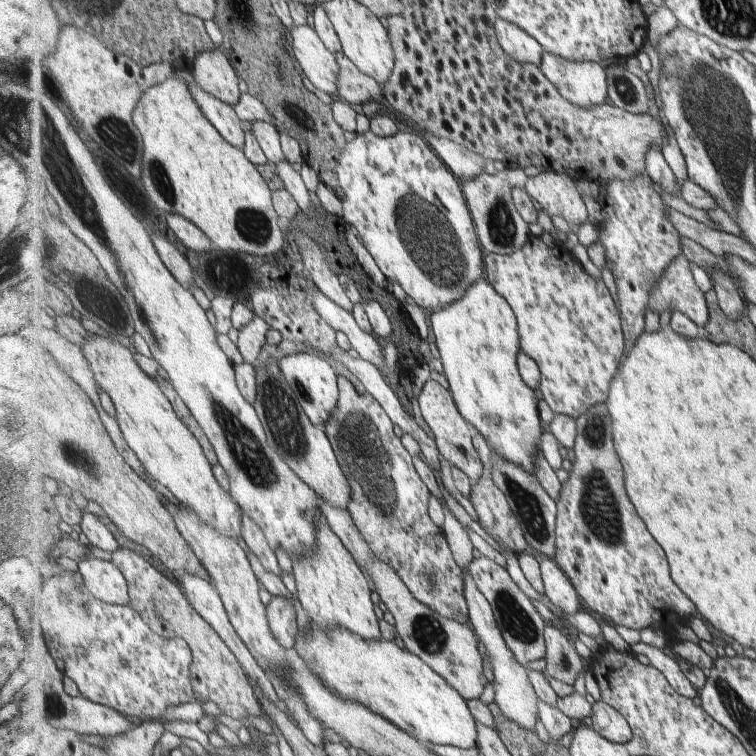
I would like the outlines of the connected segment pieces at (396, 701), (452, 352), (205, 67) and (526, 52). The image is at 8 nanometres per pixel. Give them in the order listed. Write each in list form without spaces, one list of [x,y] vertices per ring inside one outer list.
[[[313,624],[309,635],[298,634],[295,650],[330,690],[381,714],[421,743],[452,745],[467,750],[478,747],[478,722],[473,718],[467,700],[407,648],[399,648],[395,642],[384,638],[365,641],[342,627],[323,631]]]
[[[475,280],[458,300],[432,310],[430,333],[440,352],[444,375],[462,416],[485,438],[490,448],[534,472],[541,426],[535,392],[523,381],[517,365],[520,350],[514,308],[488,282]]]
[[[216,48],[200,53],[191,70],[195,83],[205,93],[229,105],[239,102],[239,78],[225,52]]]
[[[502,17],[497,18],[495,22],[498,42],[502,48],[521,63],[530,63],[531,65],[541,65],[544,47],[533,35],[529,35],[517,24],[507,21]]]

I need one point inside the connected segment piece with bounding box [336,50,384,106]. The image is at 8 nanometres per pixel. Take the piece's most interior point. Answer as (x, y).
(354, 87)

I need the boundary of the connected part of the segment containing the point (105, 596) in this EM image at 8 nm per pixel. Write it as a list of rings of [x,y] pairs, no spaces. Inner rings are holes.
[[[90,557],[73,567],[78,578],[96,598],[111,605],[129,605],[127,580],[113,562]]]

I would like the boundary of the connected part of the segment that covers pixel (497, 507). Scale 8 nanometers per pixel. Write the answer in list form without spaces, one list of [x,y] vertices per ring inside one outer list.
[[[486,471],[482,480],[473,484],[470,501],[480,525],[498,544],[504,544],[516,556],[531,547],[505,494],[495,485],[490,471]]]

